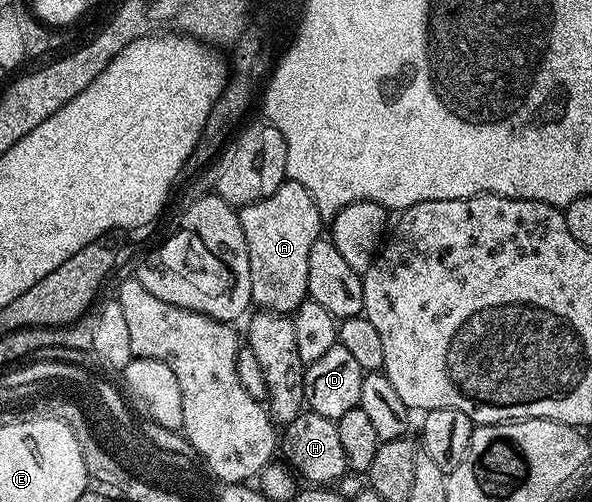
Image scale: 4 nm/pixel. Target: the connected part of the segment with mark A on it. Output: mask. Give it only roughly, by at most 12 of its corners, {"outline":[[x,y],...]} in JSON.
{"outline":[[286,180],[239,210],[252,305],[292,315],[323,219]]}

